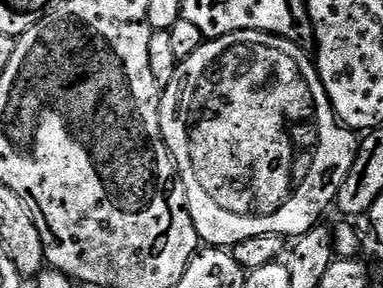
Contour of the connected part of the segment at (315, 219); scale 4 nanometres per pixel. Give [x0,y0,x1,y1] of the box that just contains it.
[159,30,357,246]

